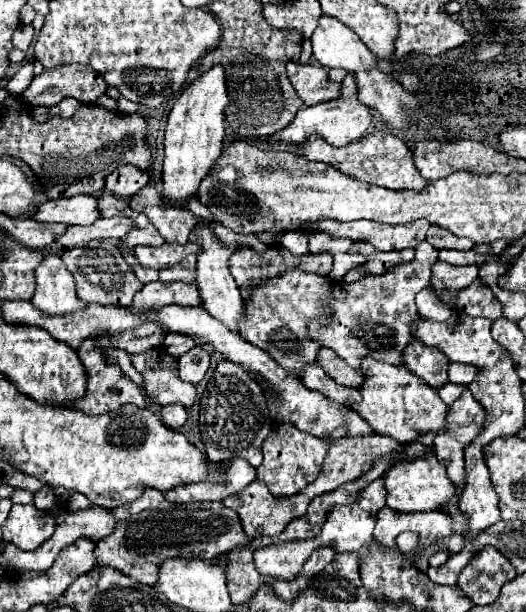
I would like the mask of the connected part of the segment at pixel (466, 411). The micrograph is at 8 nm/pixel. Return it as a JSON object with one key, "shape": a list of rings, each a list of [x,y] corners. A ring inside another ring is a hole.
{"shape":[[[464,392],[450,406],[448,432],[434,438],[434,454],[458,488],[464,486],[464,448],[484,430],[484,422],[484,406],[470,392]]]}

